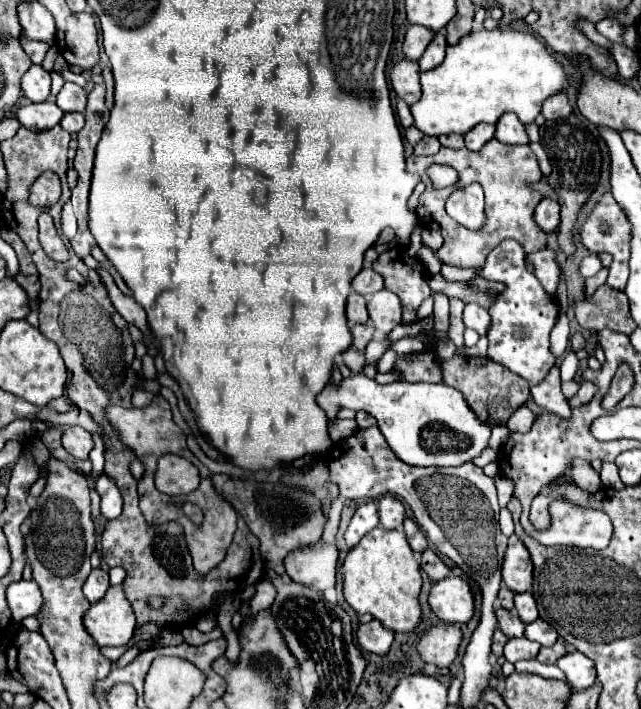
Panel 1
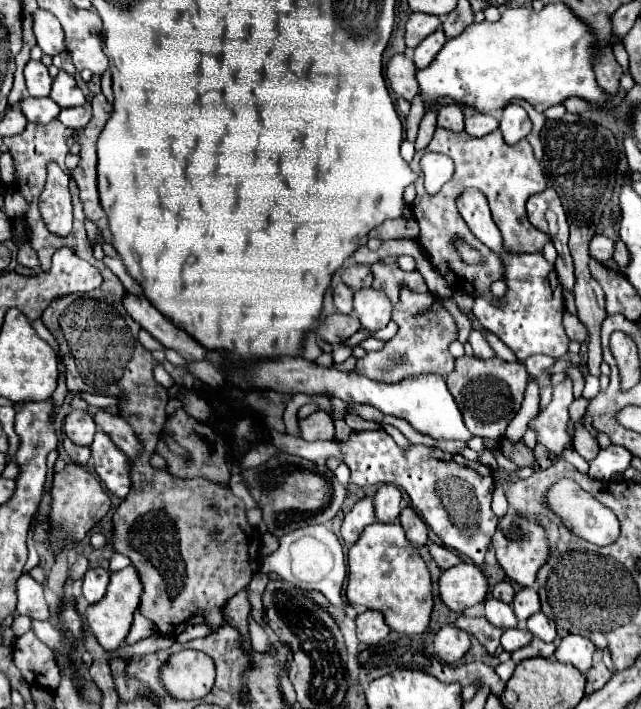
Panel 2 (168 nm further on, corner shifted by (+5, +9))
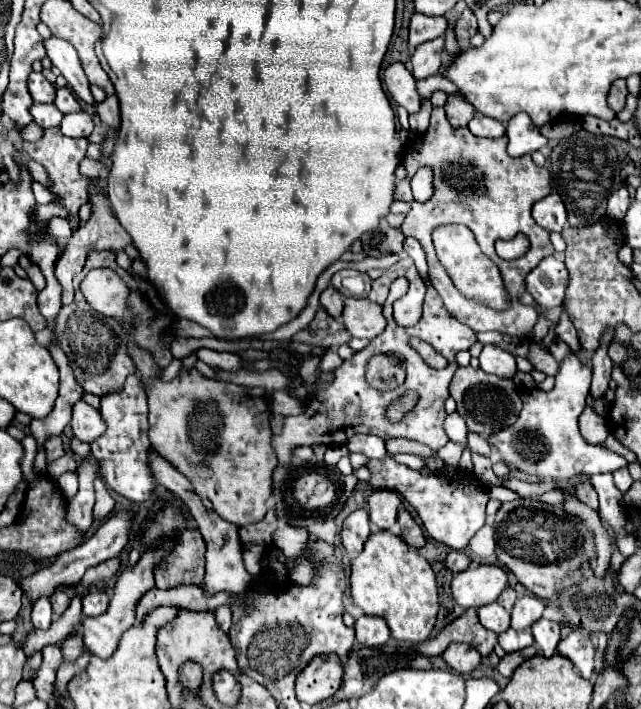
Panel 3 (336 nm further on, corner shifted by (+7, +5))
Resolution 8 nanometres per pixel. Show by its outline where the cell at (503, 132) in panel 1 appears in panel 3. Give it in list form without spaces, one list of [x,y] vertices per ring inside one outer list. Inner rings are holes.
[[[518,113],[508,121],[506,137],[508,137],[508,155],[512,157],[522,157],[548,145],[548,139],[540,135],[538,127],[524,113]]]

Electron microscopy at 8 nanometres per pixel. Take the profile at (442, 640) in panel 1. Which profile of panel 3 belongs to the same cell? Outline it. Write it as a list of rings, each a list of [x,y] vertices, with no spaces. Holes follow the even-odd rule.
[[[450,643],[450,647],[442,653],[442,659],[456,673],[470,673],[480,663],[480,653],[466,643]]]

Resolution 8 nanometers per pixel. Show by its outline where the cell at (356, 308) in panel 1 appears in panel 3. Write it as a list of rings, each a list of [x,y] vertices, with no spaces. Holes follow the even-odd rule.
[[[328,285],[326,291],[320,295],[320,303],[322,307],[332,315],[332,317],[340,317],[342,309],[344,309],[344,297],[340,295],[340,291],[336,291],[336,287]]]

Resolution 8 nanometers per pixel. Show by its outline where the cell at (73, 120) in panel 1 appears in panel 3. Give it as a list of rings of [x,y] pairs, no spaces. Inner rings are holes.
[[[78,111],[78,113],[64,115],[60,127],[62,127],[62,133],[66,137],[88,137],[92,133],[92,129],[94,129],[94,123],[92,123],[88,113]]]

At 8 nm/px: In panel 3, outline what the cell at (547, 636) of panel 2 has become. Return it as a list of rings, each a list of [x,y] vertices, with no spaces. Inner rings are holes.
[[[542,617],[532,625],[532,635],[536,639],[536,645],[542,649],[542,653],[550,657],[556,653],[556,645],[560,641],[560,623]]]

